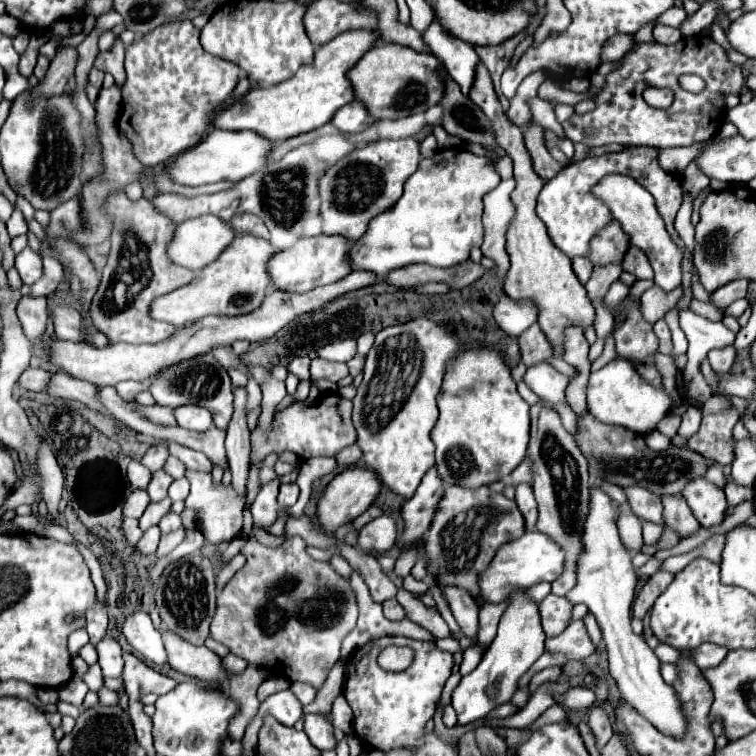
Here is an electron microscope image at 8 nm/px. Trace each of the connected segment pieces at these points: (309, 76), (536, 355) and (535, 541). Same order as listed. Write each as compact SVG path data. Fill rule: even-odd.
M353 29L337 35L327 45L315 51L315 61L309 67L301 67L293 79L273 87L255 87L241 101L235 101L229 109L217 111L213 119L213 127L217 129L253 129L259 135L267 135L267 139L289 139L301 133L309 133L329 123L337 109L351 103L355 99L355 91L351 81L347 79L347 71L381 39L379 29Z
M533 323L527 331L519 335L519 353L521 353L521 361L527 367L543 363L549 357L553 357L551 345L545 339L545 335L541 333L541 329L537 327L537 323Z
M527 531L521 539L507 543L497 551L493 563L489 565L489 571L485 571L485 575L481 575L479 579L481 599L485 599L485 603L501 603L515 589L529 589L541 581L551 583L561 577L563 561L565 551L549 535L539 531Z

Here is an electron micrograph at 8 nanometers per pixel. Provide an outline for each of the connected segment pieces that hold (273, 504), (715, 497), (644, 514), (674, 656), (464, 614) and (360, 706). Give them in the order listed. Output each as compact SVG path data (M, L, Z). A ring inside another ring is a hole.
M273 479L269 483L265 483L259 491L259 495L255 497L253 505L251 505L251 513L253 513L253 521L255 525L261 525L263 529L267 529L275 519L277 519L277 493L279 493L279 485L281 479Z
M697 477L687 483L681 495L685 497L695 519L703 527L711 527L723 521L727 501L725 501L723 489L719 489L715 483L707 481L705 477Z
M627 487L625 489L631 509L639 519L665 525L663 521L663 507L661 507L661 497L653 495L651 491L645 491L645 487Z
M659 643L659 647L655 649L655 655L659 657L661 663L677 663L683 657L681 651L677 651L677 649L673 649L673 647L665 645L665 643Z
M449 587L449 591L445 591L445 597L447 597L447 603L449 603L453 617L457 619L463 635L477 641L479 605L475 603L475 599L467 591L459 591L459 587Z
M379 637L369 641L361 649L353 651L347 659L347 681L345 699L353 709L353 727L359 739L373 749L393 749L393 747L417 747L421 735L425 733L425 723L435 713L435 703L441 697L443 685L451 675L453 655L439 651L433 641L415 641L407 637ZM389 647L411 647L415 651L415 661L409 669L401 673L383 671L377 665L377 655Z

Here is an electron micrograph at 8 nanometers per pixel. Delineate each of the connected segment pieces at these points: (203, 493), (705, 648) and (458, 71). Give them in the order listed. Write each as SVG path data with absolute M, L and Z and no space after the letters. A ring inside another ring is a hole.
M187 469L185 477L191 483L191 491L185 499L185 507L193 509L197 515L197 525L201 529L201 533L205 535L205 539L213 545L221 545L221 543L229 543L235 535L241 533L243 527L243 505L245 505L245 497L241 497L231 485L215 485L211 479L211 473L207 471L193 471Z
M703 643L701 647L691 651L691 659L699 669L705 667L715 667L717 663L721 663L721 659L727 655L729 649L725 647L717 647L715 643Z
M437 19L431 21L431 25L423 31L421 37L423 43L431 49L431 53L441 59L453 81L459 83L461 91L469 93L475 79L475 65L479 61L473 45L451 35Z

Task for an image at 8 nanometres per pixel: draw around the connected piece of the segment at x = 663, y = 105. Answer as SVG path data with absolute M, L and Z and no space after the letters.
M648 87L644 93L643 98L651 107L657 109L667 109L673 103L674 95L670 89L655 89Z

